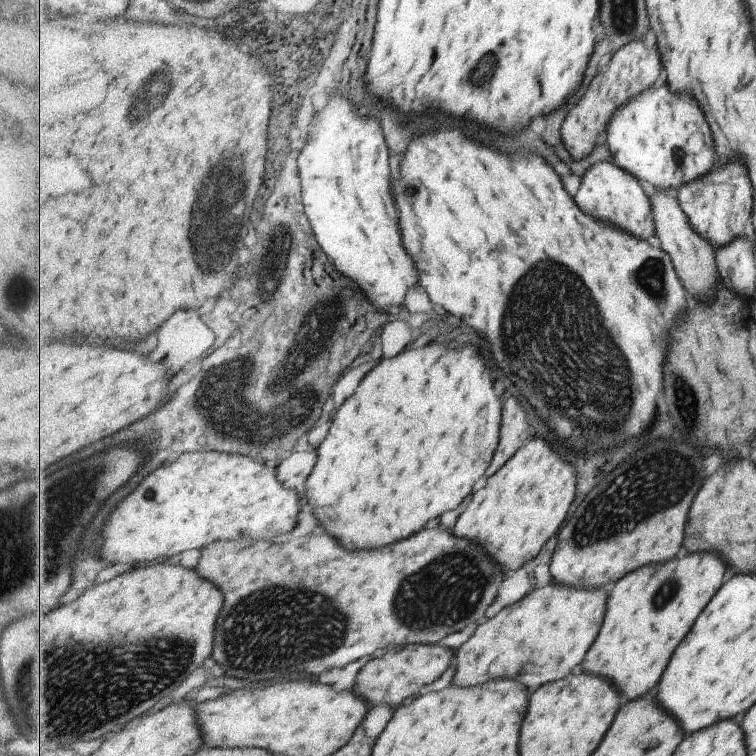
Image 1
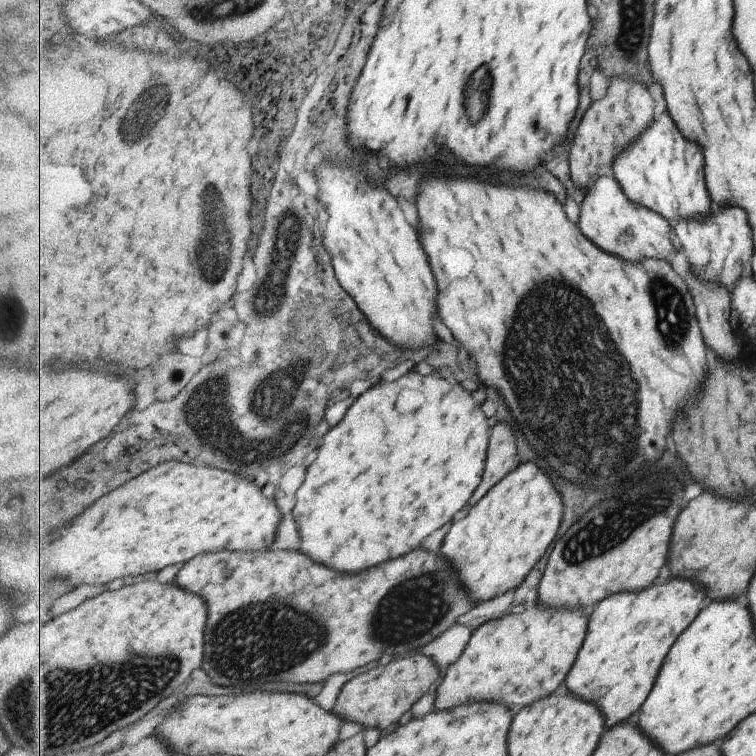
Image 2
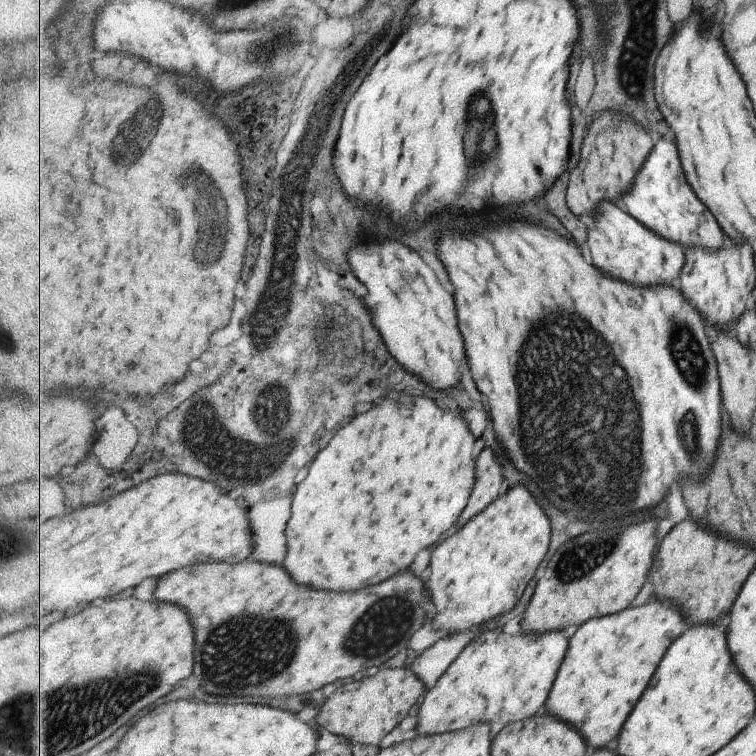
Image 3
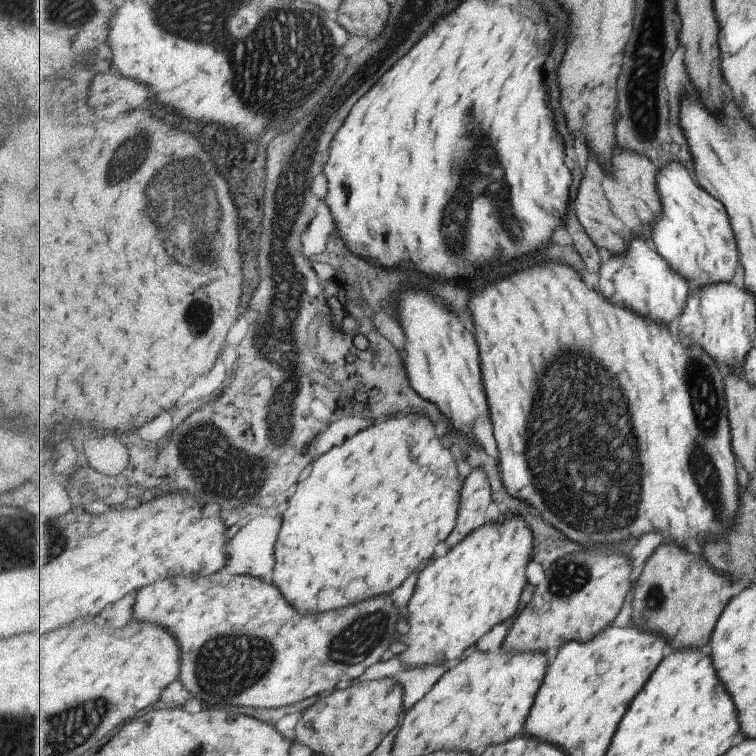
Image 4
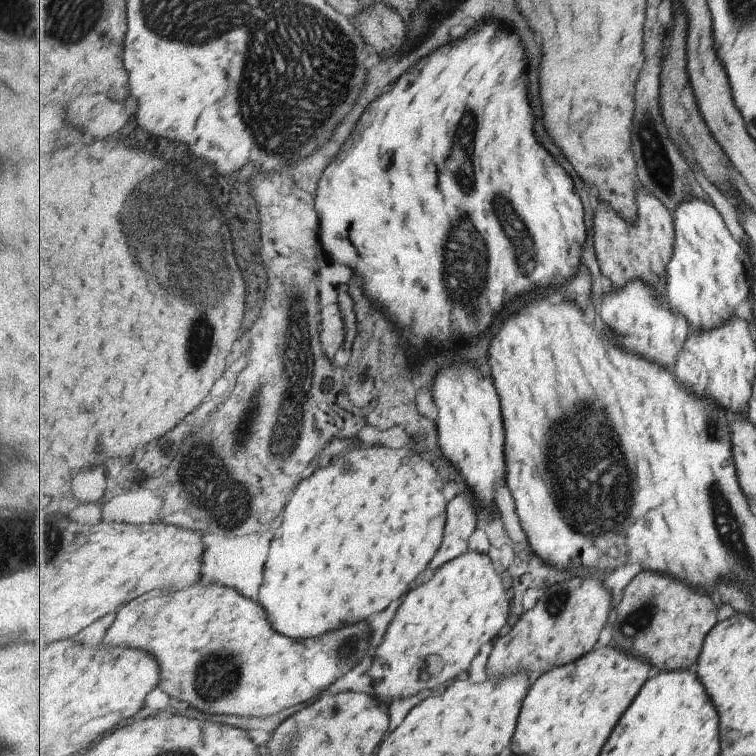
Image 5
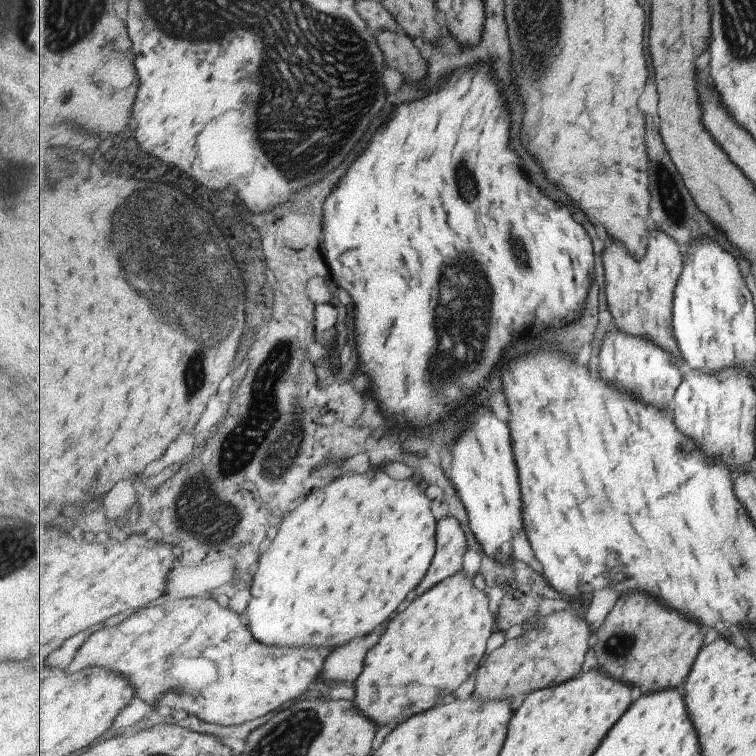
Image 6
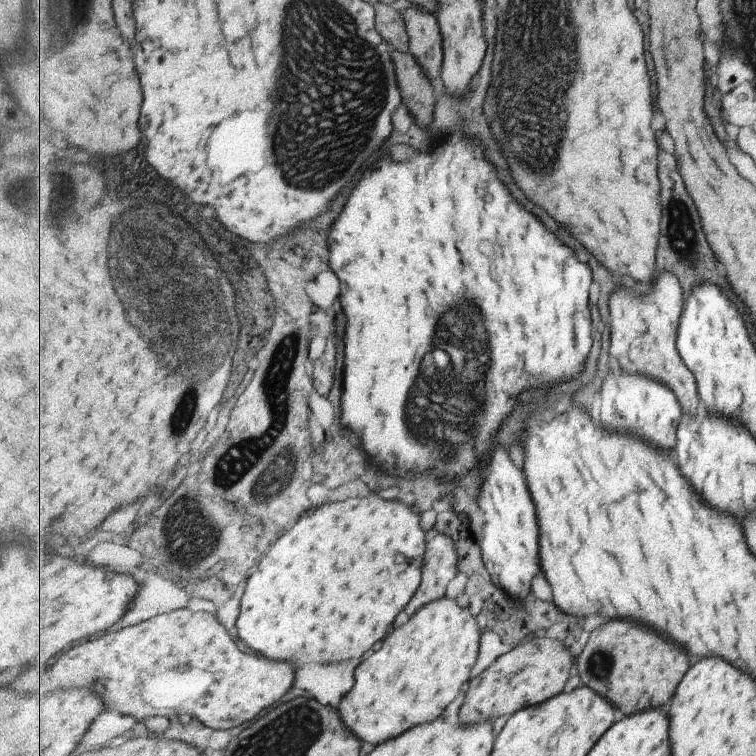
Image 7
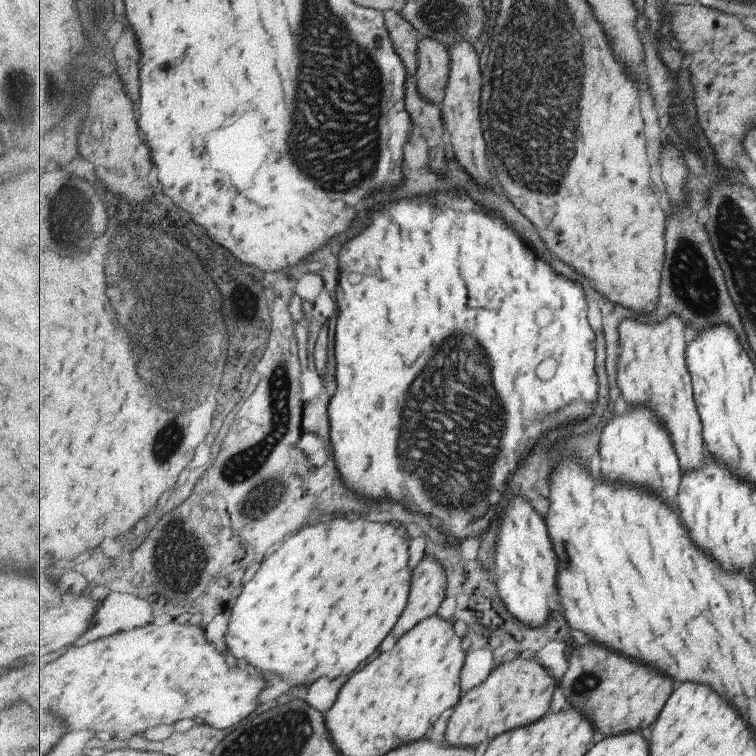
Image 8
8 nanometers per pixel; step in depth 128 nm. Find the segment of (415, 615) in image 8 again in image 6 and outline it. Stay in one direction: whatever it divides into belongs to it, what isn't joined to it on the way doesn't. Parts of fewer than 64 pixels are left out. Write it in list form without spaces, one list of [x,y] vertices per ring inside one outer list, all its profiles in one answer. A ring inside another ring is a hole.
[[[445,517],[437,528],[437,550],[428,574],[416,588],[417,597],[443,580],[455,576],[463,568],[463,556],[469,545],[468,536],[457,518]]]

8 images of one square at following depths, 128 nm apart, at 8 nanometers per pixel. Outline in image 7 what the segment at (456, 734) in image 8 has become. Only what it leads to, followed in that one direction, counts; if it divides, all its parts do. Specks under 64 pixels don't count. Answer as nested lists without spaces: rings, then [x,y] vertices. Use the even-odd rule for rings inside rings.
[[[537,638],[528,645],[519,641],[513,648],[500,656],[481,676],[469,682],[465,700],[459,709],[459,724],[479,724],[480,722],[494,722],[500,716],[511,714],[545,704],[547,700],[559,696],[565,690],[573,664],[573,652],[561,639]]]

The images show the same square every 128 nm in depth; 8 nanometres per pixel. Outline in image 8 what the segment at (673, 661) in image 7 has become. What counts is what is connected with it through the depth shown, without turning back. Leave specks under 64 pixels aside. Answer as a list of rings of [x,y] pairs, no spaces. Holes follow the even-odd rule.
[[[587,642],[569,657],[569,670],[560,680],[560,684],[563,684],[563,690],[569,698],[569,708],[583,710],[583,714],[595,724],[595,728],[603,735],[603,739],[627,734],[627,732],[645,732],[659,718],[661,711],[664,710],[675,691],[673,678],[665,676],[663,672],[659,672],[651,666],[645,666],[643,662],[627,658],[621,652],[609,650],[605,644]]]

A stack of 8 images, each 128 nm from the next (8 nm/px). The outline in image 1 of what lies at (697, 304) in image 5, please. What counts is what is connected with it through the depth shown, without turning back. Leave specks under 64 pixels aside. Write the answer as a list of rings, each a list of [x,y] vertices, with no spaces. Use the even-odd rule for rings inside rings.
[[[667,82],[659,88],[646,89],[618,107],[606,127],[606,134],[607,146],[615,158],[613,162],[643,183],[647,190],[671,189],[678,192],[683,184],[709,172],[715,164],[715,140],[701,104],[687,92],[675,94]]]

